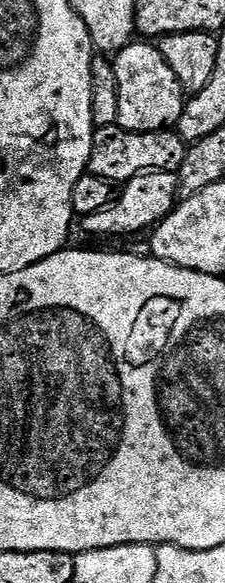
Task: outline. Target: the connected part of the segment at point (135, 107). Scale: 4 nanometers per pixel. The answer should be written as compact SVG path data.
M140 42L128 44L123 51L112 57L115 82L119 86L119 114L116 127L126 128L128 132L159 132L172 129L185 109L186 93L181 91L181 83L179 78L175 78L175 70L167 66L156 43L141 43L145 44L140 44Z

